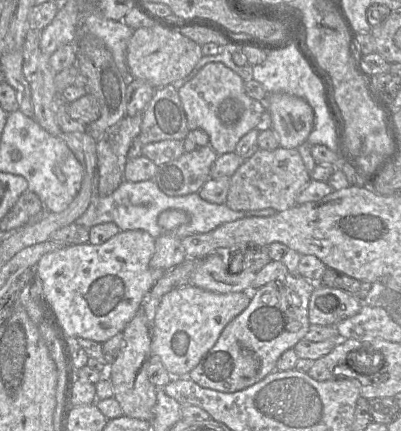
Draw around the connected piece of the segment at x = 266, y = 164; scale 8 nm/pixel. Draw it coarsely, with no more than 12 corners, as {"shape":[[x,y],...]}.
{"shape":[[297,148],[260,149],[230,177],[234,211],[296,205],[311,180]]}

